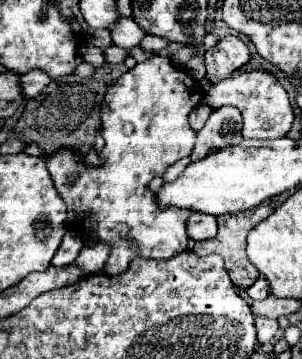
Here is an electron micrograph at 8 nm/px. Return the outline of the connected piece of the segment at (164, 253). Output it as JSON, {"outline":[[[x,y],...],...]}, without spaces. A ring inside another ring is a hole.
{"outline":[[[152,56],[140,64],[136,64],[132,70],[122,74],[112,86],[108,86],[104,96],[104,106],[100,110],[101,133],[106,146],[102,149],[104,166],[100,168],[86,168],[82,164],[82,158],[76,156],[70,150],[62,150],[58,154],[52,154],[46,160],[46,166],[56,182],[56,188],[67,206],[67,224],[69,229],[82,237],[96,234],[100,242],[110,244],[110,256],[104,264],[104,272],[110,276],[122,274],[128,270],[130,262],[134,258],[172,258],[186,250],[188,236],[186,236],[186,220],[190,216],[188,210],[176,210],[176,208],[158,208],[154,192],[148,190],[148,182],[156,176],[162,176],[168,166],[178,162],[184,156],[190,156],[196,132],[188,124],[188,114],[194,106],[202,100],[202,90],[198,88],[198,82],[190,78],[188,72],[178,70],[172,66],[170,58]],[[72,172],[78,172],[76,184],[66,184]]]}

